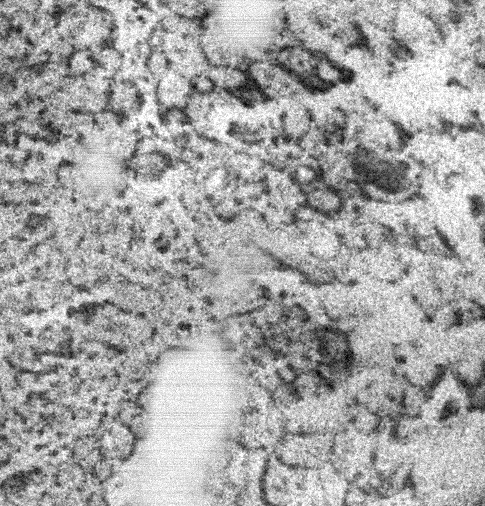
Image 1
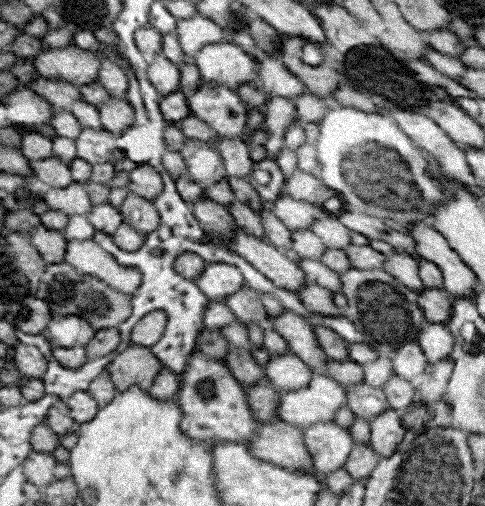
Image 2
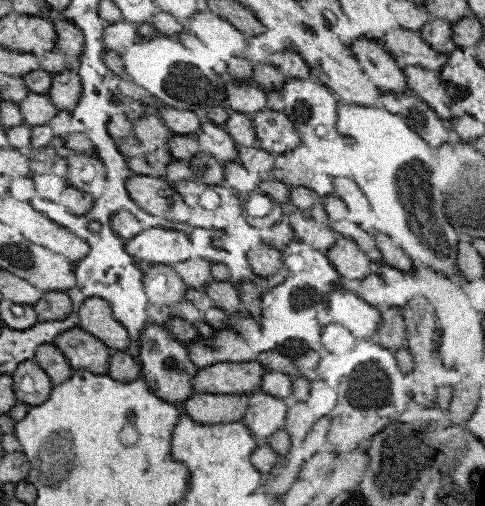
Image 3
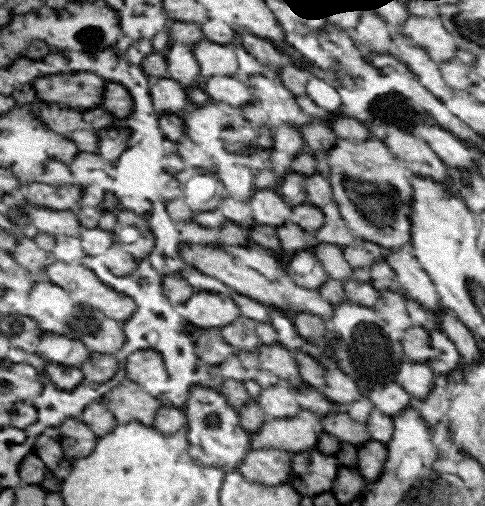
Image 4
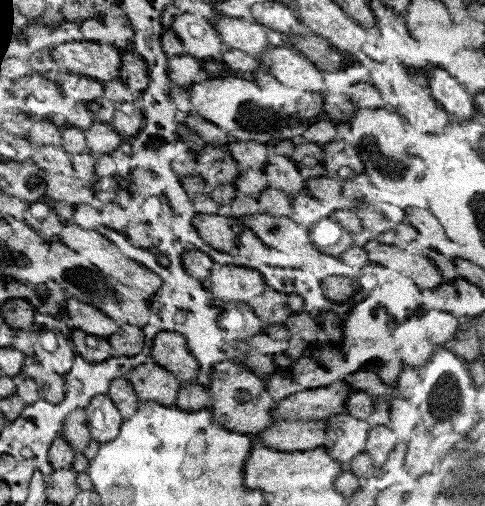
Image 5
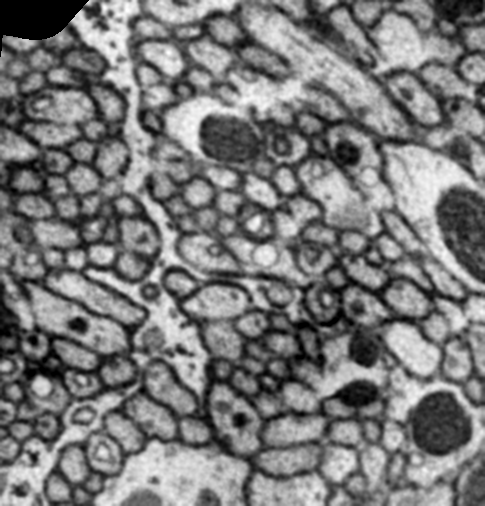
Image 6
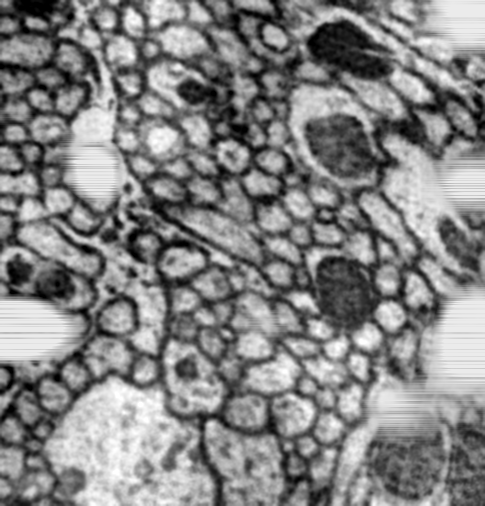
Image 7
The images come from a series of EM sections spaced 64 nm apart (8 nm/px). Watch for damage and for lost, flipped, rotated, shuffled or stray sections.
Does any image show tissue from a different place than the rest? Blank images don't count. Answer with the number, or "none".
none

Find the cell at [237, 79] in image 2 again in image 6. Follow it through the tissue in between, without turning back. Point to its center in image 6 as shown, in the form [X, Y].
[203, 81]

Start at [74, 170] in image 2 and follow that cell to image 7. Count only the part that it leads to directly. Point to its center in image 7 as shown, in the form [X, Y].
[32, 154]

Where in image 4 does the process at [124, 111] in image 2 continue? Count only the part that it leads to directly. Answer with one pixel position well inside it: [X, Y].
[111, 142]

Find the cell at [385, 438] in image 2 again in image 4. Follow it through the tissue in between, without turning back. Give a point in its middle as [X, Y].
[372, 454]

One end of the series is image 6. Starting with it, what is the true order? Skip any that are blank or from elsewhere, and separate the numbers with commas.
6, 3, 5, 1, 4, 7, 2

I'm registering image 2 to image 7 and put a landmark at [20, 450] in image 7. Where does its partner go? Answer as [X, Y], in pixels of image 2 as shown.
[48, 459]

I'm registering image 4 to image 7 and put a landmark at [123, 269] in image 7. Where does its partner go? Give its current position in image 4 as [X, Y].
[157, 317]

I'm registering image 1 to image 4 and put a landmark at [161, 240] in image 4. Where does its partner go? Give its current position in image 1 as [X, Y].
[181, 235]

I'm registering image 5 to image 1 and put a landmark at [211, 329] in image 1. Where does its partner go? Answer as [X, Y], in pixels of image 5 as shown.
[210, 315]

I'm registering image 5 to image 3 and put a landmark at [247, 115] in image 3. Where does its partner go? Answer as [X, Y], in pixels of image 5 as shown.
[312, 144]

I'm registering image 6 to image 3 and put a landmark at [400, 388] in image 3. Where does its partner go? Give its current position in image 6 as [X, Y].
[472, 424]

